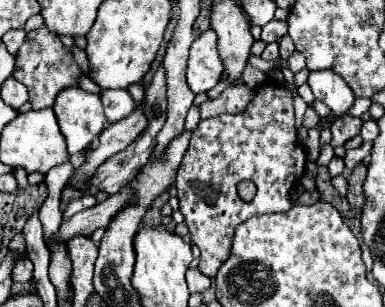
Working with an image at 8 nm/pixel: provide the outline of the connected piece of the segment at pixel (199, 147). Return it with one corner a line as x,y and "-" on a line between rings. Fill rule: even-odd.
271,81
259,89
243,113
199,121
177,171
179,211
185,215
193,243
201,249
199,271
207,277
215,277
219,265
231,255
235,225
253,215
283,213
293,207
291,191
307,167
307,151
295,131
291,91
-
243,179
257,185
257,195
249,203
237,193
237,183

